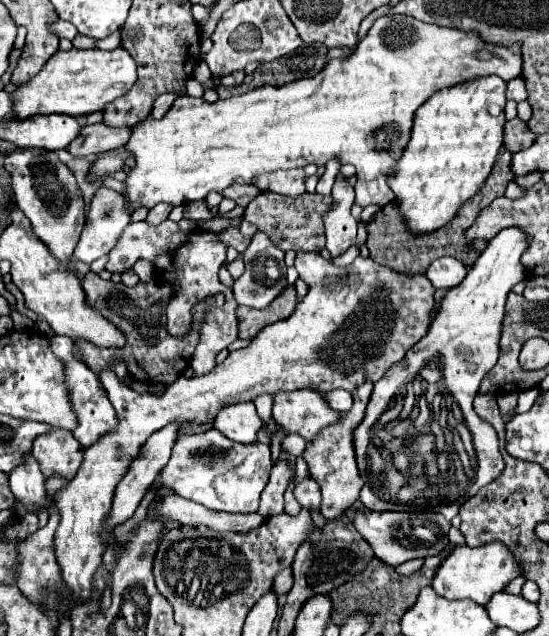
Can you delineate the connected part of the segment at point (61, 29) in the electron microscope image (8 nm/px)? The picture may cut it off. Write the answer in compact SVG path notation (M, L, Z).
M58 19L58 21L50 23L48 27L50 27L50 31L52 31L54 35L58 35L58 37L66 37L66 39L70 39L70 41L78 35L76 27L74 27L70 21L62 21L62 19Z

